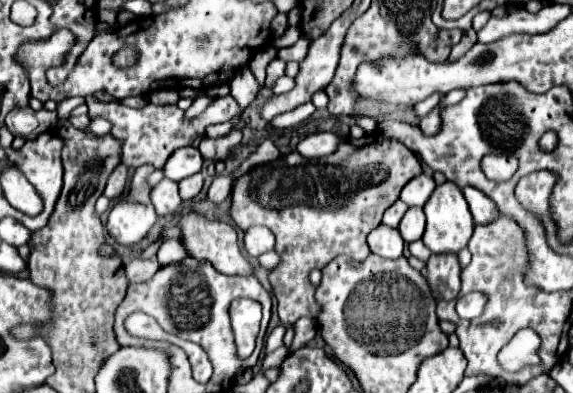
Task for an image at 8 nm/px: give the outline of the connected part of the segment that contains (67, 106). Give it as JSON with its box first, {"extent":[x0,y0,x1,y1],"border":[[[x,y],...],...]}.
{"extent":[58,98,84,118],"border":[[[68,98],[68,100],[62,100],[58,104],[58,118],[68,118],[70,112],[78,106],[78,104],[84,104],[82,98]]]}

